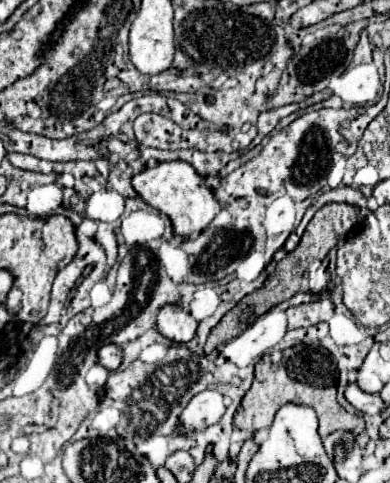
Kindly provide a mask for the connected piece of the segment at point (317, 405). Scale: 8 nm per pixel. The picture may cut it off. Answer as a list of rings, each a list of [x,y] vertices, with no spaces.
[[[298,345],[282,351],[282,361],[276,365],[272,363],[270,355],[264,355],[256,363],[256,377],[248,393],[244,395],[236,415],[234,415],[234,425],[240,429],[246,429],[250,433],[268,429],[272,425],[272,419],[276,411],[286,405],[286,403],[296,403],[296,405],[308,405],[316,411],[316,417],[320,421],[320,431],[322,437],[330,435],[336,429],[352,431],[354,435],[360,435],[364,431],[364,419],[360,415],[348,413],[336,403],[336,363],[332,355],[324,347],[316,345]]]

